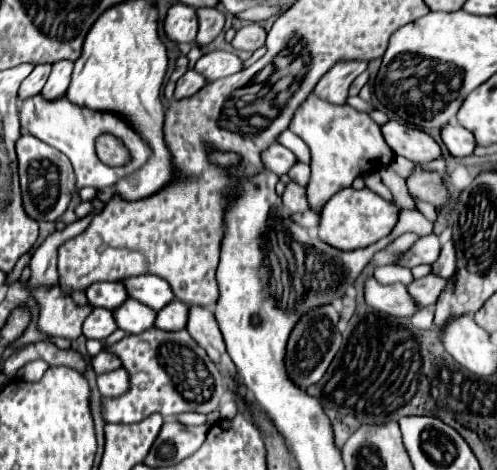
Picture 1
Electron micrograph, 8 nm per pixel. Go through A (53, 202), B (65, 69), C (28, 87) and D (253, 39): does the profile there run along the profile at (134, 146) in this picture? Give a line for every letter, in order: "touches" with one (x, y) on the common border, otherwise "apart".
A: touches (60, 151)
B: touches (51, 100)
C: touches (30, 96)
D: apart

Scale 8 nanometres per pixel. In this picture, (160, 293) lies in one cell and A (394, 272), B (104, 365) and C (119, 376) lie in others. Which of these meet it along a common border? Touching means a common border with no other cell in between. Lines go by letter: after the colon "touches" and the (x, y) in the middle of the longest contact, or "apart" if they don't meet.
A: apart
B: apart
C: apart

